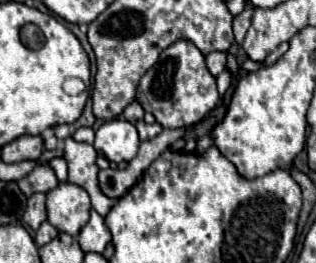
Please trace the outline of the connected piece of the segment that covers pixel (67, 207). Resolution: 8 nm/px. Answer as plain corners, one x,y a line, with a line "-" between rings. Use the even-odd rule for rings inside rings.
59,182
57,188
47,192
47,216
59,232
77,236
89,220
89,210
89,194
73,182

